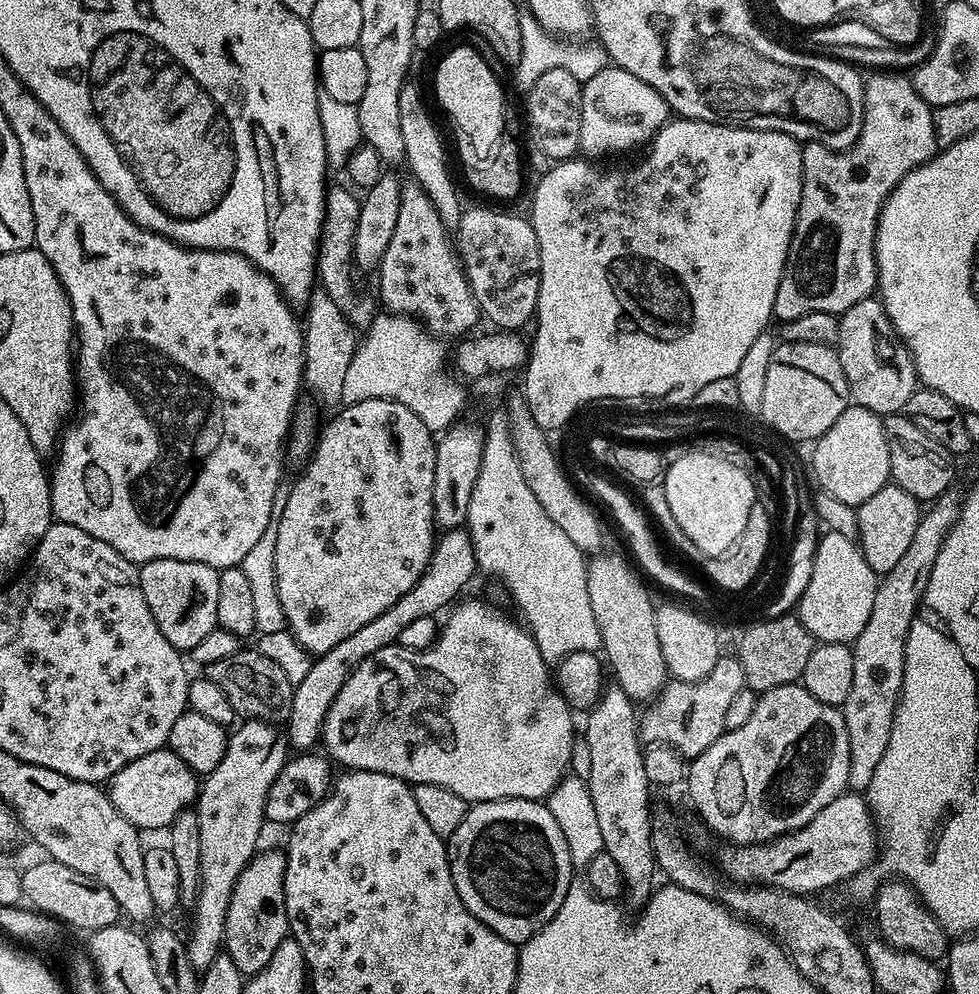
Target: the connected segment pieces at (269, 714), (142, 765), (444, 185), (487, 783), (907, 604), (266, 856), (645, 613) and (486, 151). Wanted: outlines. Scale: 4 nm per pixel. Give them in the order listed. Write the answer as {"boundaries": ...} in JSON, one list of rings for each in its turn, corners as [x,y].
{"boundaries":[[[[242,650],[238,654],[230,654],[230,658],[222,658],[219,662],[207,665],[206,674],[210,682],[215,682],[226,693],[226,698],[230,698],[230,706],[234,706],[237,717],[244,720],[287,721],[294,680],[284,673],[278,661],[260,652]]],[[[165,746],[150,754],[142,754],[142,758],[134,758],[134,762],[122,766],[122,770],[118,770],[118,774],[112,776],[106,791],[114,802],[118,814],[122,814],[122,818],[126,818],[134,827],[141,830],[164,830],[172,825],[179,812],[185,811],[195,801],[198,795],[198,776],[190,770],[190,766],[186,766],[186,762],[182,762],[182,758],[178,758],[178,754],[174,754],[171,748]]],[[[415,83],[405,84],[402,90],[402,98],[398,98],[398,118],[402,125],[402,142],[404,143],[404,160],[412,170],[415,183],[424,189],[424,193],[434,202],[434,210],[438,210],[438,218],[450,230],[456,230],[460,226],[460,214],[462,203],[456,193],[456,184],[452,181],[452,172],[448,169],[448,152],[444,149],[444,140],[420,97],[420,92],[414,86]]],[[[461,599],[447,613],[447,615],[449,614],[448,621],[445,624],[443,621],[435,643],[428,648],[401,648],[399,643],[394,643],[370,654],[353,670],[350,678],[346,678],[342,690],[338,690],[338,698],[334,698],[324,719],[323,751],[337,765],[339,765],[338,763],[344,764],[340,766],[345,769],[390,774],[412,786],[418,784],[446,786],[446,790],[454,790],[454,794],[458,794],[463,800],[469,802],[482,800],[543,801],[560,785],[560,781],[569,771],[572,743],[578,734],[577,729],[576,732],[572,729],[573,709],[569,708],[560,689],[556,687],[550,666],[542,658],[536,645],[536,639],[532,637],[531,631],[527,627],[521,626],[519,623],[516,625],[514,621],[509,621],[504,616],[501,617],[486,604],[480,604],[474,600],[463,600]]],[[[951,488],[945,491],[929,505],[930,510],[927,509],[921,515],[909,549],[898,565],[885,573],[877,583],[874,610],[870,610],[870,619],[866,621],[862,634],[858,634],[858,638],[850,645],[854,658],[854,679],[850,685],[850,694],[842,706],[850,738],[849,789],[867,790],[870,782],[874,782],[874,770],[878,770],[882,754],[886,754],[886,745],[890,742],[890,726],[894,726],[894,714],[902,690],[906,638],[917,612],[920,611],[920,601],[924,598],[930,571],[933,570],[942,542],[960,516],[962,494],[957,490]]],[[[257,851],[234,882],[230,904],[224,923],[223,951],[245,977],[254,975],[274,958],[274,950],[289,935],[284,901],[284,871],[286,856],[283,851]]],[[[607,550],[593,555],[588,560],[586,586],[590,590],[594,622],[598,622],[602,652],[611,675],[616,675],[615,683],[634,702],[651,702],[666,683],[668,667],[662,658],[662,646],[658,646],[657,605],[652,604],[647,586],[640,581],[641,573],[629,564]]],[[[452,48],[436,68],[436,100],[452,123],[456,148],[465,169],[475,170],[488,163],[505,135],[504,88],[496,72],[472,48]]]]}

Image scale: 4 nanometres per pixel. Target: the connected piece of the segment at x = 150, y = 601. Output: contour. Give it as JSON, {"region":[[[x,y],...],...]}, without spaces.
{"region":[[[162,558],[139,565],[142,598],[146,598],[146,606],[150,606],[150,614],[154,614],[154,622],[158,622],[158,630],[166,634],[166,642],[170,642],[181,650],[190,650],[210,634],[210,630],[218,627],[218,578],[219,571],[202,562]]]}

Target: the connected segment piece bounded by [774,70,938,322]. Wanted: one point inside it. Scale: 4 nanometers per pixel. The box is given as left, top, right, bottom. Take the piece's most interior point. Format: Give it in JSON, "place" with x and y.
{"place":[831,265]}

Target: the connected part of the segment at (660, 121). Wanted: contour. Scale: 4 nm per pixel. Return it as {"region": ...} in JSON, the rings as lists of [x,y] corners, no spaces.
{"region":[[[606,66],[594,74],[594,78],[583,81],[582,84],[582,134],[580,135],[580,152],[588,158],[604,158],[611,152],[628,152],[631,148],[647,145],[656,131],[667,124],[670,119],[668,103],[642,78],[634,78],[626,70],[615,66]]]}

